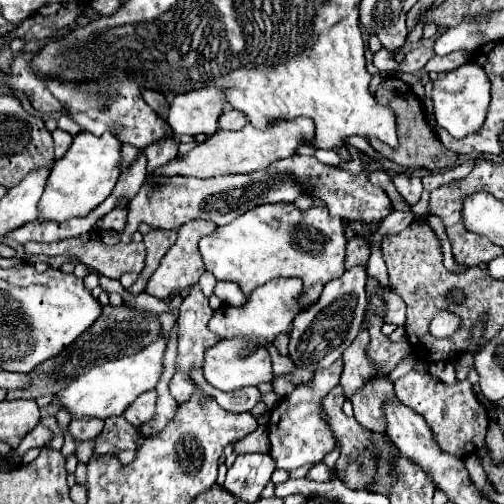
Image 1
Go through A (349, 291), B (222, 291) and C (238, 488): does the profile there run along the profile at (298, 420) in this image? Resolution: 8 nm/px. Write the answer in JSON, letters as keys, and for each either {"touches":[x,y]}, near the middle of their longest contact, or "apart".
{"A":{"touches":[327,366]},"B":"apart","C":{"touches":[273,459]}}

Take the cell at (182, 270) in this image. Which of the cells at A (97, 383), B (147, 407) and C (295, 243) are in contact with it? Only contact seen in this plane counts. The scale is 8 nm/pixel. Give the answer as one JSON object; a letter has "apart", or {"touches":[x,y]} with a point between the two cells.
{"A":"apart","B":"apart","C":{"touches":[200,251]}}

